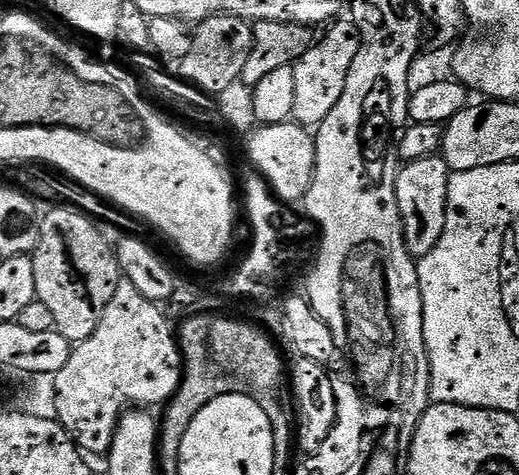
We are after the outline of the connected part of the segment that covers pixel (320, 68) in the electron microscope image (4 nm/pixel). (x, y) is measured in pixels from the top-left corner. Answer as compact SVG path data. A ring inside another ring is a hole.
M343 21L332 22L324 30L328 31L324 33L323 40L320 43L319 40L312 42L309 50L293 64L295 69L293 77L297 81L297 98L293 100L291 119L301 127L318 129L321 121L325 121L325 117L329 117L333 105L337 105L337 101L341 101L341 93L345 93L345 80L349 78L349 68L353 66L353 57L357 57L357 49L361 45L363 36L360 24L339 22Z

